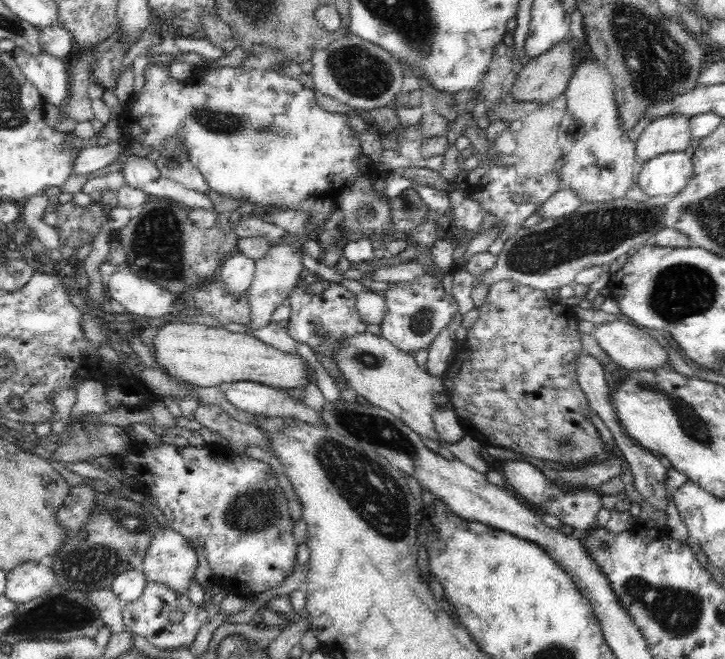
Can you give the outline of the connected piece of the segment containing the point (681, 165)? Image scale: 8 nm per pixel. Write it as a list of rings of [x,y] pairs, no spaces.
[[[684,151],[656,155],[639,167],[638,185],[648,198],[672,198],[684,190],[693,175],[692,160]]]

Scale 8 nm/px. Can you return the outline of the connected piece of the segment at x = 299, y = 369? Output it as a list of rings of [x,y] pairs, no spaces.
[[[172,322],[155,330],[150,342],[152,359],[164,374],[175,377],[192,387],[208,388],[224,383],[246,381],[264,385],[268,388],[306,390],[306,364],[300,358],[282,354],[272,345],[254,337],[250,332],[240,334],[230,332],[224,327],[208,327],[198,323]]]

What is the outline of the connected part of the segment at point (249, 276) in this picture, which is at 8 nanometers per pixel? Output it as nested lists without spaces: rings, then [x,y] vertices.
[[[242,252],[226,257],[218,268],[218,278],[229,291],[238,295],[246,295],[251,287],[255,272],[254,261],[246,258]]]

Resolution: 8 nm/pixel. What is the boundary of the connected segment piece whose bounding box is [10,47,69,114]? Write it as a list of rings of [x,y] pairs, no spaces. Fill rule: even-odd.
[[[14,47],[10,53],[22,74],[39,90],[41,98],[56,106],[63,114],[69,95],[67,61],[48,53],[32,56],[18,47]]]

